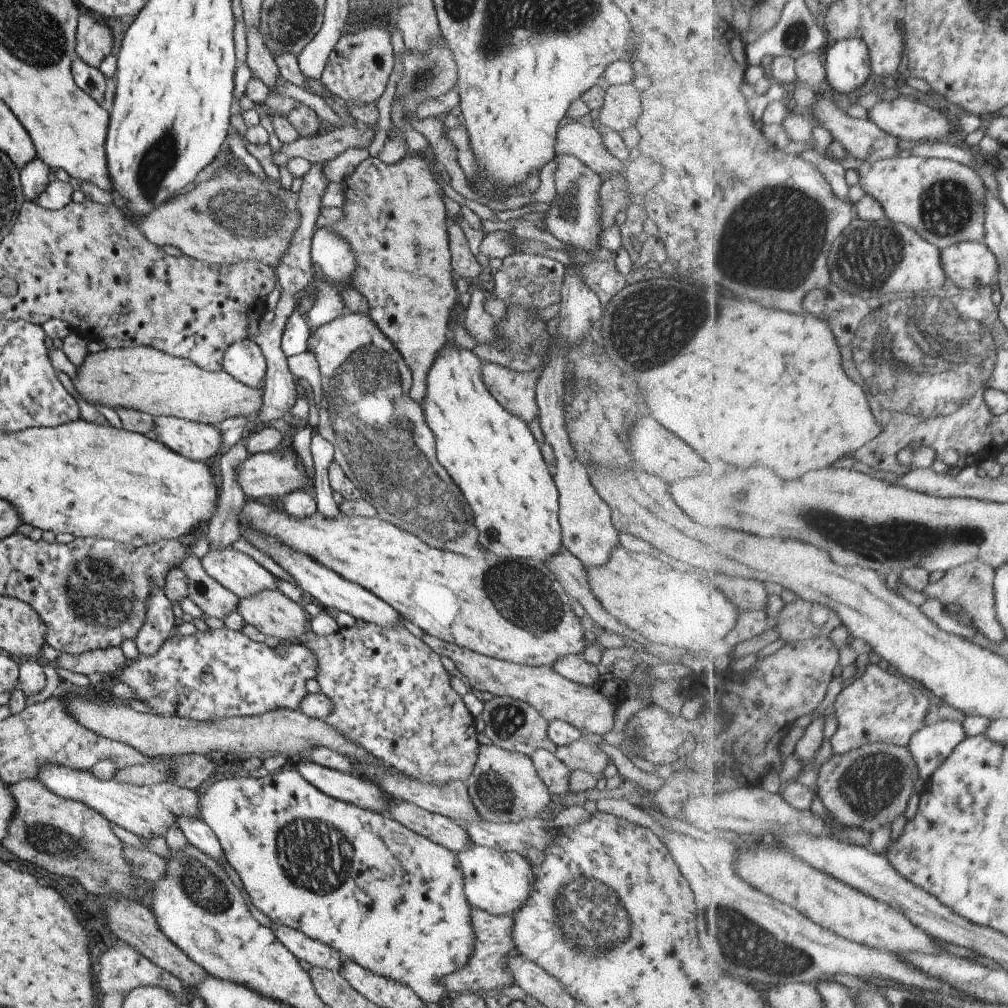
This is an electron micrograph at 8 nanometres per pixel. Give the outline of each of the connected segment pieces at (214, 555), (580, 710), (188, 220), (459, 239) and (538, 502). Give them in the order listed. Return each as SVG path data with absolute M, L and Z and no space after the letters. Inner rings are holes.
M209 546L207 553L199 558L199 564L207 576L238 598L253 596L253 594L257 594L261 590L274 590L277 588L277 582L279 582L265 568L259 566L253 558L249 558L249 556L230 547L215 550L215 548Z
M422 632L425 642L437 656L445 656L453 662L471 689L488 692L493 697L510 697L529 704L545 721L561 720L573 726L582 736L603 735L612 730L617 707L593 687L579 686L561 677L551 667L526 666L493 659L471 650L434 638Z
M231 161L225 168L215 168L211 178L174 195L145 216L131 216L124 205L115 204L151 244L175 247L182 255L206 264L255 260L274 268L299 224L294 198L295 195L283 190L279 182L267 177L259 180L255 174L246 172L243 164Z
M445 216L445 226L448 234L451 273L457 280L463 278L463 282L475 281L477 276L481 274L482 267L469 251L463 231L449 216Z
M447 344L439 350L427 372L421 408L423 421L434 437L436 460L469 506L475 538L482 550L499 557L547 562L547 558L555 556L563 548L558 522L558 495L553 478L527 424L494 400L481 382L479 370L481 361L473 352L458 350Z

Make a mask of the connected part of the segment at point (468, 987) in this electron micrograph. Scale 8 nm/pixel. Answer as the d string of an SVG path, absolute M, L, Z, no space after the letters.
M471 908L469 910L469 924L471 924L473 936L475 936L473 952L471 952L467 964L461 966L459 970L447 974L445 978L441 978L441 984L451 995L455 993L470 994L477 990L499 993L499 990L513 984L511 972L505 966L505 956L515 952L513 942L511 942L511 917L509 915L494 916L483 910Z

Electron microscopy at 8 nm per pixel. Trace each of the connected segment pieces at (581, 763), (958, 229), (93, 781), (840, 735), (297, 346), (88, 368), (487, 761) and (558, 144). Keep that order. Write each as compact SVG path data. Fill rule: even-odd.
M584 738L556 747L554 756L570 771L581 770L593 776L598 776L610 761L595 743Z
M910 155L875 163L862 161L856 171L862 190L883 206L887 219L917 230L937 248L943 250L959 242L984 243L987 188L973 168L953 160Z
M41 764L37 770L35 782L43 784L55 796L61 796L73 802L81 802L88 809L95 810L107 821L127 830L127 832L141 838L156 838L165 835L169 826L176 826L175 820L179 816L191 816L199 819L199 798L196 791L173 785L171 782L151 784L151 786L133 786L123 784L117 780L97 780L90 771L73 770L59 764Z
M863 660L854 682L843 689L833 704L837 716L838 730L833 736L832 750L846 754L867 744L885 743L909 747L915 732L925 724L925 716L931 710L931 698L919 686L907 682L898 672L887 672L885 668Z
M298 307L287 318L280 339L281 352L285 354L285 357L297 355L305 351L309 330L305 320L304 309Z
M147 346L87 353L72 383L74 392L89 405L127 408L151 417L171 416L214 427L229 418L253 418L262 404L262 388L249 388L223 370L203 371L189 360Z
M493 744L478 747L473 770L469 772L466 786L467 796L479 819L492 822L520 822L538 814L544 815L545 806L554 797L547 792L527 755L498 748Z
M565 119L557 128L554 150L555 157L574 157L597 175L614 169L620 172L624 165L606 151L595 128L570 119Z

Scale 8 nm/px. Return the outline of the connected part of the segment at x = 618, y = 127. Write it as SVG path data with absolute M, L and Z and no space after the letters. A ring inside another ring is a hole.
M631 83L610 85L603 94L601 108L594 115L595 122L620 134L635 125L641 114L640 107L639 90Z

